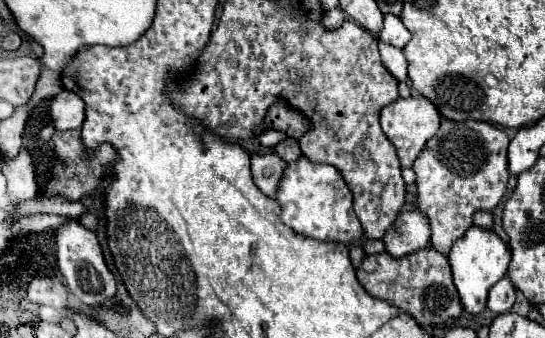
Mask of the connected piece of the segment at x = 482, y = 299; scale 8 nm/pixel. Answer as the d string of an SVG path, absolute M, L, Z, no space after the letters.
M472 225L458 241L454 241L448 259L454 273L454 285L458 289L460 301L466 311L480 313L486 307L488 291L506 275L510 257L512 257L510 247L492 229L482 229Z

